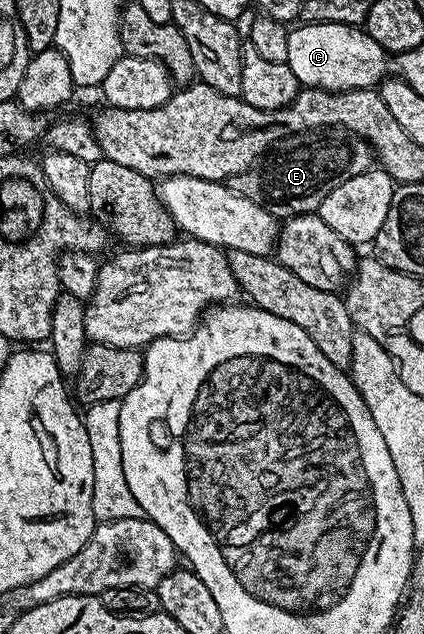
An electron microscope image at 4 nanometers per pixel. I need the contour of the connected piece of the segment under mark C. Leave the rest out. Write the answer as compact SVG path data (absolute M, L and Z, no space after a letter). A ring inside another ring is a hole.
M300 24L288 36L287 64L298 76L301 87L317 90L366 90L379 87L385 78L389 77L388 61L390 55L376 42L369 39L363 32L354 32L350 26L310 26Z

